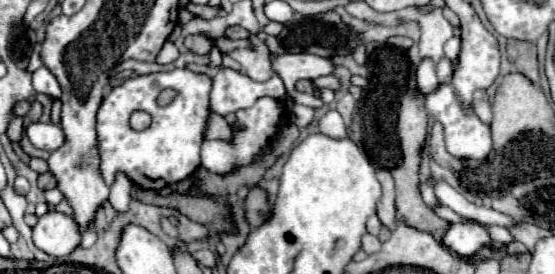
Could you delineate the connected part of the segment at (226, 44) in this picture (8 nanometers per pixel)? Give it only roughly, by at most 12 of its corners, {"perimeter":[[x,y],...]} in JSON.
{"perimeter":[[227,37],[217,39],[221,53],[237,47],[247,47],[249,41],[233,41]]}

